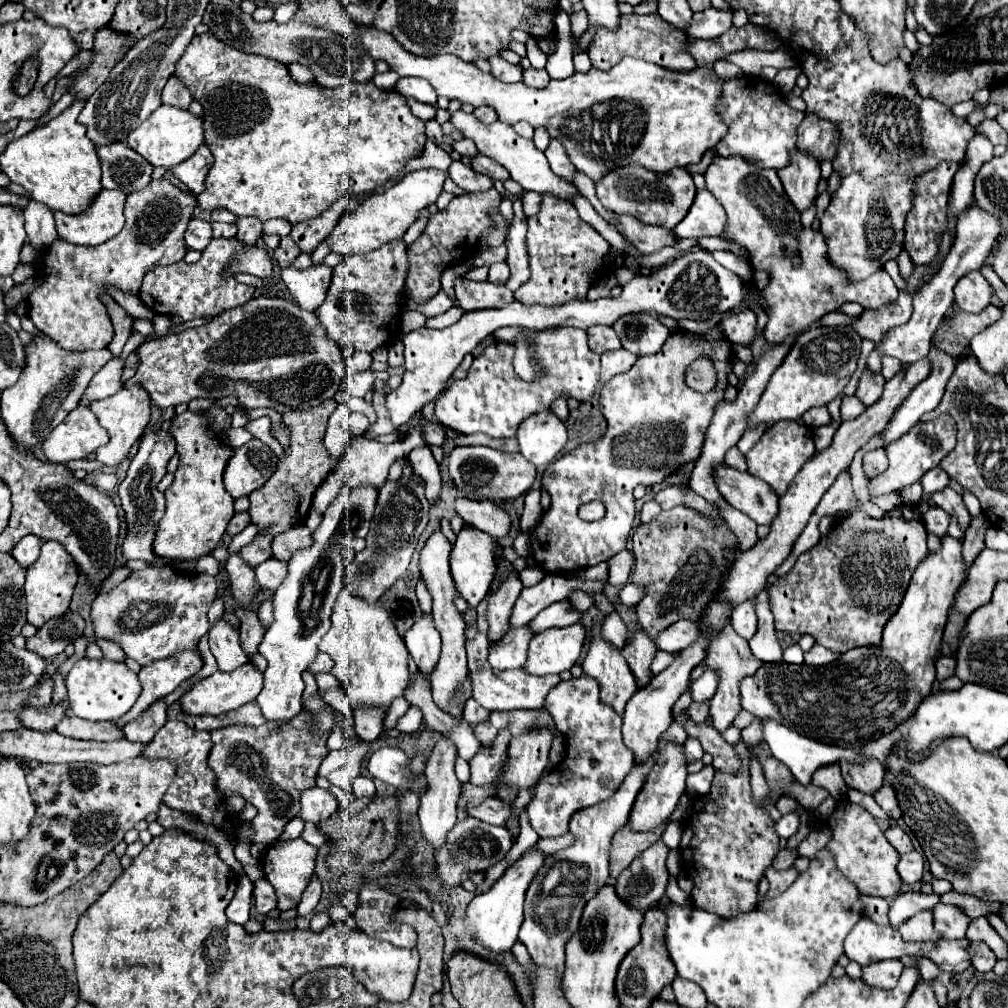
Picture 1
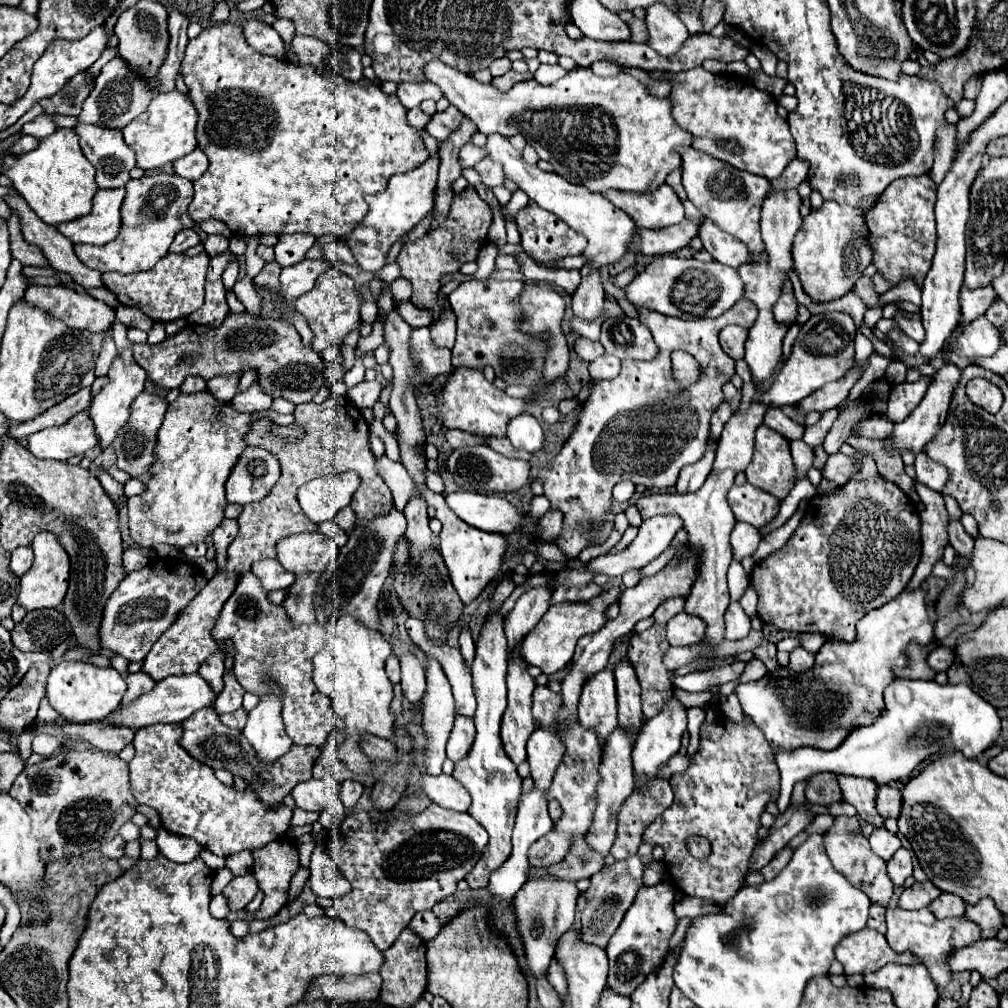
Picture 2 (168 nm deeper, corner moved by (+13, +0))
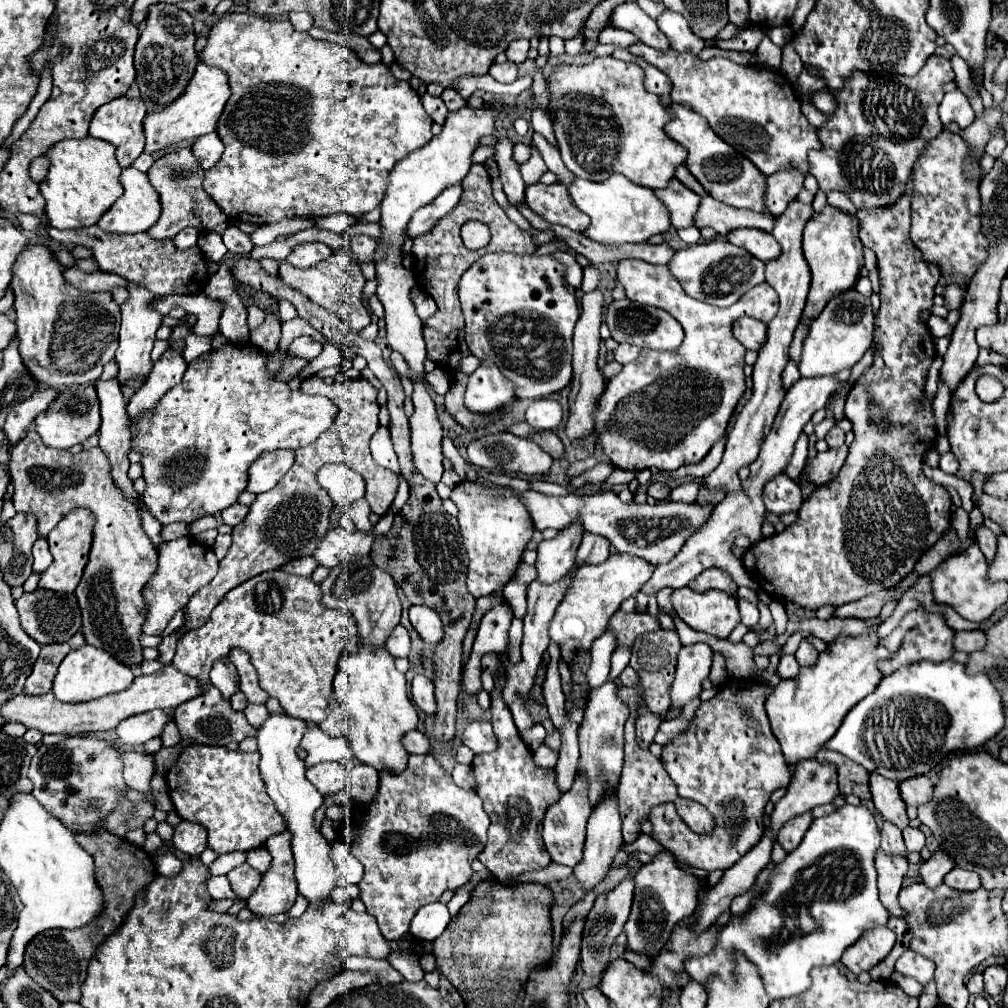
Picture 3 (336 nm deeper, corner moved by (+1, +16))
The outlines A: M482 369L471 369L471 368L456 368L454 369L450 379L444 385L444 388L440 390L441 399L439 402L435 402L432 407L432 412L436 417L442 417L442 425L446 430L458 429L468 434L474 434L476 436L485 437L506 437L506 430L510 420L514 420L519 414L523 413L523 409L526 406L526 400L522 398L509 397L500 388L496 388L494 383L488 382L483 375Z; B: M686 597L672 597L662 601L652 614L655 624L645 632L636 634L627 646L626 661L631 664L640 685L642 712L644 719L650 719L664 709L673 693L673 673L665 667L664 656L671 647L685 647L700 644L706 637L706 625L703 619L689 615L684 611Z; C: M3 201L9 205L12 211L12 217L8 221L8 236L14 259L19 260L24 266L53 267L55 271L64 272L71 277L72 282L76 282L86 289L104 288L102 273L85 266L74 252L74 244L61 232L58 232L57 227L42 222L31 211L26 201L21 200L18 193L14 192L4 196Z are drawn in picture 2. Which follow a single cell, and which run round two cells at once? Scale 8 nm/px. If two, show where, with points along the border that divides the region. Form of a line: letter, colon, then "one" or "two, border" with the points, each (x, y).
A: one
B: two, border (683, 611), (679, 611), (665, 625), (665, 638), (671, 646)
C: two, border (12, 211), (18, 218), (22, 237), (40, 250), (49, 266)

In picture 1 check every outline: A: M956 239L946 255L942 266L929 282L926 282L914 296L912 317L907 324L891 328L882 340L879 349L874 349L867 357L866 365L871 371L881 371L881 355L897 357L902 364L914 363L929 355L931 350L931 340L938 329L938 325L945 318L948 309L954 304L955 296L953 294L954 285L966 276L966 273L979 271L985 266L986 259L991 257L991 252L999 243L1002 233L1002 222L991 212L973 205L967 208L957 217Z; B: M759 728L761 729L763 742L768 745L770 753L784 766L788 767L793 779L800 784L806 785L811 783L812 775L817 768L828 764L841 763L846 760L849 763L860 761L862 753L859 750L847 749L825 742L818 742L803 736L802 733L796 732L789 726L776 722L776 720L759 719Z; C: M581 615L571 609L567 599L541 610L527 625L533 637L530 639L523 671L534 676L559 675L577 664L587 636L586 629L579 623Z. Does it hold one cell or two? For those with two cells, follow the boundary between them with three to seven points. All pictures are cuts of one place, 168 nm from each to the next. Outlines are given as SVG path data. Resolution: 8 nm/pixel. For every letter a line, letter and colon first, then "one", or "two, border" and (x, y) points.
A: one
B: one
C: two, border (578, 623), (572, 623), (564, 627), (552, 627), (533, 635)

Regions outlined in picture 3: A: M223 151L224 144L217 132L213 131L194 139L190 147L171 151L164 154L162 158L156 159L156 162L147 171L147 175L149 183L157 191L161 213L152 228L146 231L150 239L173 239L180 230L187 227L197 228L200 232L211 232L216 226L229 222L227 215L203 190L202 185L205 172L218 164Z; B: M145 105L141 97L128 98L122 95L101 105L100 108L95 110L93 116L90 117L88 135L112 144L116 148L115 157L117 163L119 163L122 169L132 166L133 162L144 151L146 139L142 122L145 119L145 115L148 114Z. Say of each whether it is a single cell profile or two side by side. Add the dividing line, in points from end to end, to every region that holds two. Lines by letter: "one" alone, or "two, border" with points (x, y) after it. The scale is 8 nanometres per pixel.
A: two, border (190, 147), (189, 149), (196, 161), (206, 170)
B: one

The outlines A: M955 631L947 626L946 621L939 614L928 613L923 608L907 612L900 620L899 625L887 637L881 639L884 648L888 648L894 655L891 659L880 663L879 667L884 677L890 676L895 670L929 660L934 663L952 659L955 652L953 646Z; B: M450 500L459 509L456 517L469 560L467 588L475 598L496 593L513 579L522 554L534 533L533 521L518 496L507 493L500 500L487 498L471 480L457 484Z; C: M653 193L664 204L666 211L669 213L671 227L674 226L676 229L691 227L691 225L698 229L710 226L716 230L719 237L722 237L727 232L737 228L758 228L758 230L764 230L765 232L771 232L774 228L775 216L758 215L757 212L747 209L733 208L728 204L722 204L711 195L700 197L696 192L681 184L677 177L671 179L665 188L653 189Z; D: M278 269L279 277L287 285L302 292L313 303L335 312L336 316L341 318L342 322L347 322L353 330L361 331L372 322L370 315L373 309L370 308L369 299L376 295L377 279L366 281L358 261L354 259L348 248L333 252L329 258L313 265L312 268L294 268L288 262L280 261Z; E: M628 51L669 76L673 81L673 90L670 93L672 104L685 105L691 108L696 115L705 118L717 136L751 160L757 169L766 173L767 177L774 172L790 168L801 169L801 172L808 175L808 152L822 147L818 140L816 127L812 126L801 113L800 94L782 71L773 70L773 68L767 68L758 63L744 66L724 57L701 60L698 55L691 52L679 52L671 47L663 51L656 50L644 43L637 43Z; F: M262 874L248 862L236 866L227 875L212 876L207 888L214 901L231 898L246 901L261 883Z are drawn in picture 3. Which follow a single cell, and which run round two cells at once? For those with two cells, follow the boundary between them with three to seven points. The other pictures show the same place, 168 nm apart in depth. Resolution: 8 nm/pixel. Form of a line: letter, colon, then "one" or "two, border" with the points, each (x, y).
A: one
B: one
C: two, border (701, 197), (696, 211), (693, 224)
D: two, border (366, 281), (362, 288), (361, 302), (370, 314)
E: one
F: two, border (227, 875), (229, 887), (238, 899)

